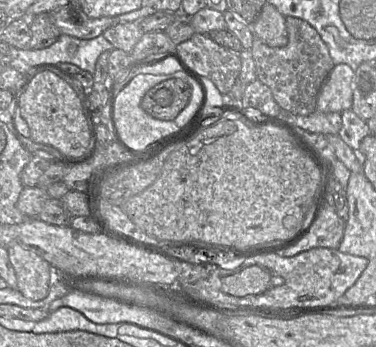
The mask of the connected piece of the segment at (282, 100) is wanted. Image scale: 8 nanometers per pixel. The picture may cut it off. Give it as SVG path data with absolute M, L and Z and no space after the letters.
M287 16L286 28L288 43L283 47L271 47L254 34L251 52L255 61L257 78L270 88L274 99L283 111L298 115L308 115L317 110L318 95L335 63L327 44L310 23L298 17Z

